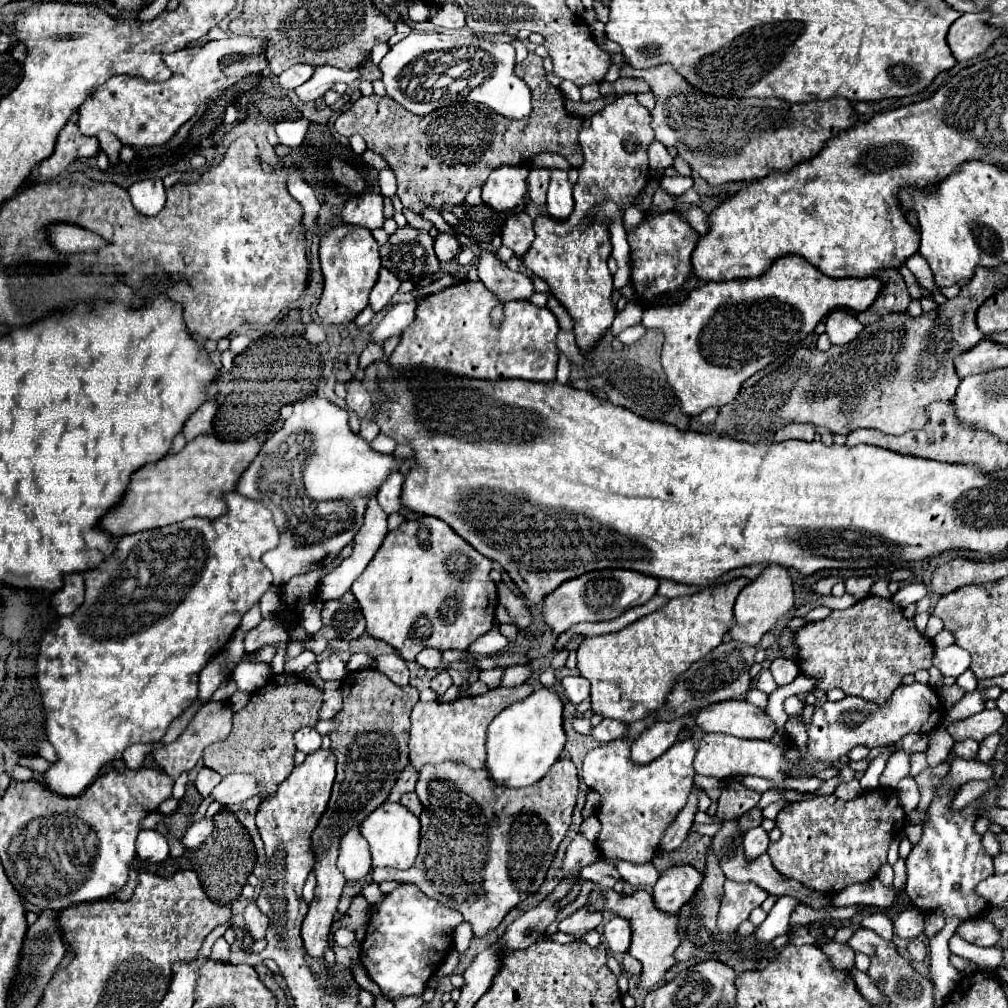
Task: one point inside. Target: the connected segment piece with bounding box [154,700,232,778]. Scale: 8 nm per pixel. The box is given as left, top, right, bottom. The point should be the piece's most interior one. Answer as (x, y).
(212, 723)

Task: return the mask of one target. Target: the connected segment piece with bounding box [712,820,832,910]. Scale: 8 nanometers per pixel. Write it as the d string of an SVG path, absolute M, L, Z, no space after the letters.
M726 820L726 822L722 824L722 828L718 830L718 834L712 838L712 852L714 852L714 856L718 858L718 862L720 862L720 866L722 866L722 872L726 874L726 878L730 878L730 880L734 880L734 882L752 882L752 884L768 890L768 894L778 894L778 896L790 894L790 896L798 898L802 904L806 904L806 906L810 906L810 908L814 908L814 910L824 910L824 908L832 906L830 900L826 898L826 894L812 892L812 890L804 888L802 884L784 878L778 870L774 870L768 854L758 856L754 862L746 860L746 854L742 854L742 846L740 846L740 844L738 844L738 846L732 846L732 836L744 836L744 834L740 832L736 820Z

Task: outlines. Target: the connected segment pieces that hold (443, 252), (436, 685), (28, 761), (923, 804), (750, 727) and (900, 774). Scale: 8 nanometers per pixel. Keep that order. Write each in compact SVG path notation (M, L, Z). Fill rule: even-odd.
M438 234L436 242L434 242L434 250L436 250L436 256L440 262L448 262L458 256L460 244L452 234Z
M440 672L440 674L434 676L432 682L430 682L430 688L432 688L438 696L442 696L450 686L452 686L452 678L450 678L448 672Z
M20 758L22 766L28 766L34 774L44 774L48 770L48 762L44 758Z
M927 769L925 771L922 771L915 777L915 781L918 785L921 798L920 802L916 808L918 812L925 812L928 809L928 806L933 798L933 784L930 780L930 772L931 769Z
M744 700L712 704L696 714L696 724L704 732L722 732L748 740L772 740L776 734L772 718Z
M896 752L896 754L888 760L884 772L880 774L880 786L882 786L882 788L896 788L896 784L898 784L904 776L908 776L908 770L910 770L908 754L906 754L906 752Z

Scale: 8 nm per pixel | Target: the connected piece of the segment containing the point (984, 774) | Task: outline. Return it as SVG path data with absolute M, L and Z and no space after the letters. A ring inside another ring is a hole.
M954 756L954 758L950 758L950 766L952 766L952 770L946 780L946 782L950 782L950 786L962 786L968 780L990 780L994 776L992 768L984 762L980 762L978 758Z

